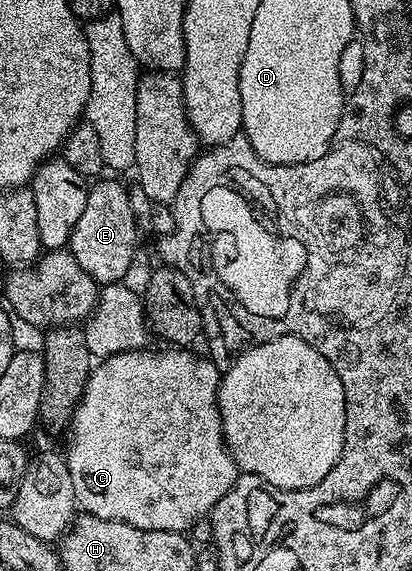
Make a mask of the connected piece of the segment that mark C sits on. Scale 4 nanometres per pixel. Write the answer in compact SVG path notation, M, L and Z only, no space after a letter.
M145 346L132 351L114 353L112 356L101 359L91 369L84 386L84 393L81 394L76 411L66 427L67 464L77 505L87 515L97 516L103 520L117 520L142 530L166 530L188 534L203 516L205 519L211 513L212 507L234 486L238 475L235 458L228 452L228 447L224 443L223 422L219 412L218 392L222 372L220 368L216 369L215 359L207 355L199 356L198 353L192 352L196 350L189 350L184 346L168 346L165 347L165 352L151 352L150 349L151 347Z

